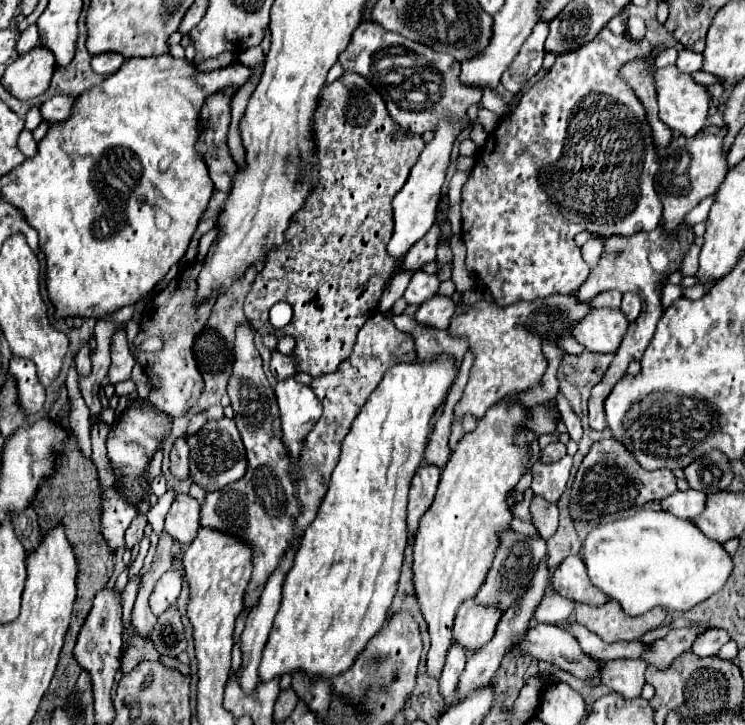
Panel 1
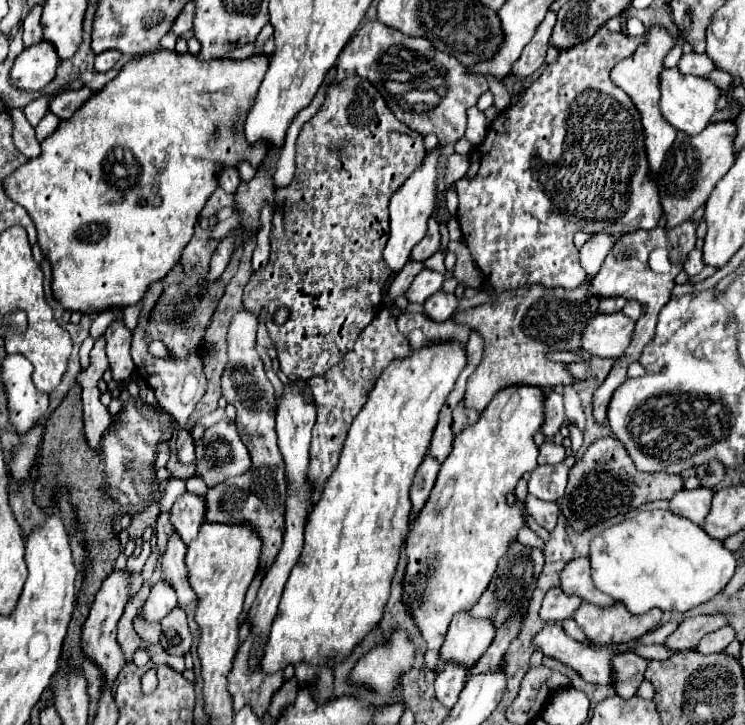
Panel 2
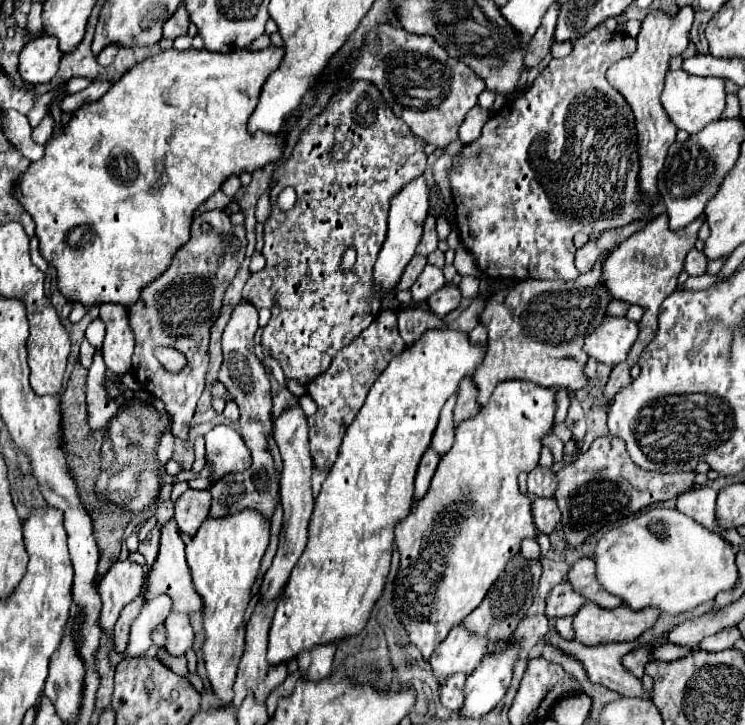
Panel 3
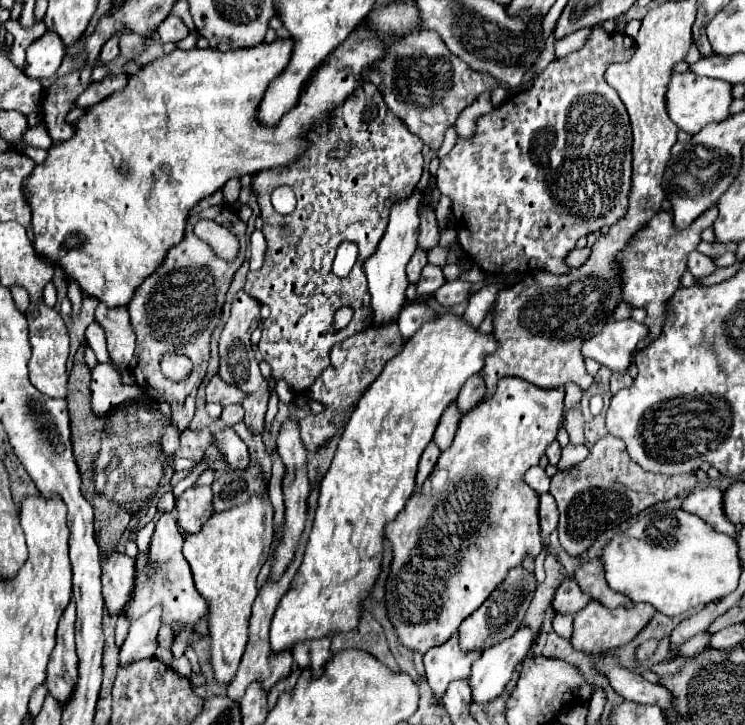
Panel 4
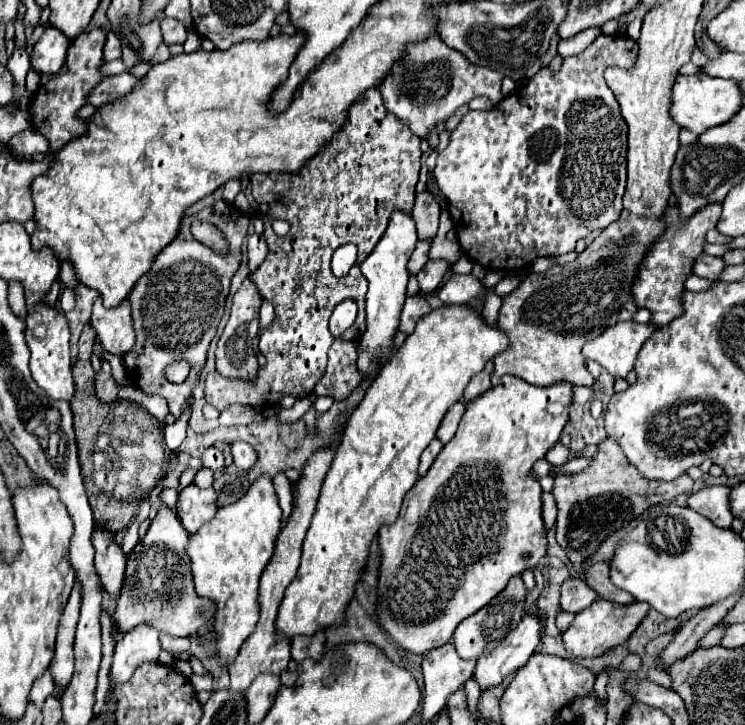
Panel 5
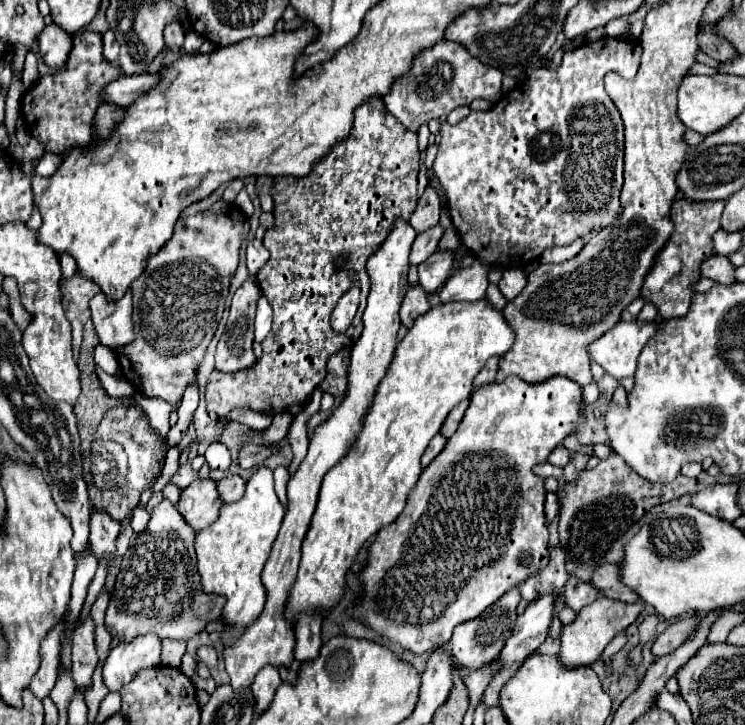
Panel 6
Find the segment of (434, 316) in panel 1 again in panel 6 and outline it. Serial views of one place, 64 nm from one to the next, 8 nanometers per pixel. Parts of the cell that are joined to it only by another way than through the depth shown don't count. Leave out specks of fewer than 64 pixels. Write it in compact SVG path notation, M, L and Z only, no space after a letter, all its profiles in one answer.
M474 260L470 268L456 270L444 288L440 290L442 302L454 302L454 300L482 300L488 288L488 264Z

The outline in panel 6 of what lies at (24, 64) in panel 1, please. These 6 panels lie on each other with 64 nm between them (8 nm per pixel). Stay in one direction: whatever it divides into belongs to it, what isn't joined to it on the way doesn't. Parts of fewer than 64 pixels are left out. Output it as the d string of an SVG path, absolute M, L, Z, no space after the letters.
M50 24L38 36L38 52L44 64L52 70L58 70L66 64L66 58L72 50L72 36L64 34L60 26Z

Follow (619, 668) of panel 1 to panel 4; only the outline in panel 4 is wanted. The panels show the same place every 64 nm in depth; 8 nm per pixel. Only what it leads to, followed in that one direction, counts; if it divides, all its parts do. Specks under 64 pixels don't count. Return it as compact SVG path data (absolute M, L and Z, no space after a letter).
M648 640L648 642L640 644L640 646L636 648L636 662L648 660L648 658L652 656L652 652L656 650L656 644L658 644L658 640Z

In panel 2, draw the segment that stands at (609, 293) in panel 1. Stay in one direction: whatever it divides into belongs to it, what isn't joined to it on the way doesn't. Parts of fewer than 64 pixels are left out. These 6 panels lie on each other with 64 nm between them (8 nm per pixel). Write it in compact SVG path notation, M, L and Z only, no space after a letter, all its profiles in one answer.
M614 296L614 298L600 298L600 312L620 312L624 308L624 298Z

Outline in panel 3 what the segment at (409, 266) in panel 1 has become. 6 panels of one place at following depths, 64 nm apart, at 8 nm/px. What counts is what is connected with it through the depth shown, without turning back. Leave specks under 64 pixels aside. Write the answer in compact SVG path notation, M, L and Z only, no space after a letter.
M428 216L424 222L424 236L416 248L416 254L420 256L428 256L430 252L434 252L438 248L438 236L436 236L436 218Z

